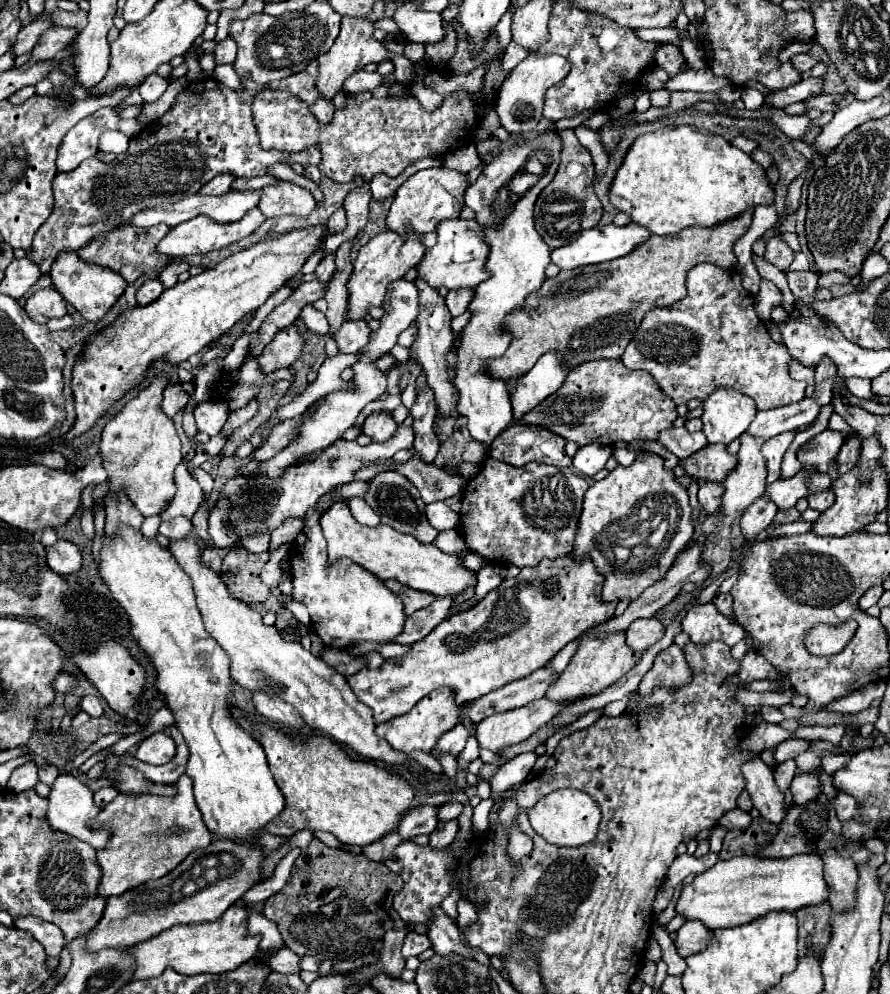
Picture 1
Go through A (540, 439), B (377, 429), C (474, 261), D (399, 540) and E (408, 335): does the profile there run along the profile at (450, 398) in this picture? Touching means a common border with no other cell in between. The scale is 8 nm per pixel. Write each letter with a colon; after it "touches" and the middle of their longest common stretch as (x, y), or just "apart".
A: apart
B: apart
C: touches (427, 283)
D: apart
E: touches (416, 334)

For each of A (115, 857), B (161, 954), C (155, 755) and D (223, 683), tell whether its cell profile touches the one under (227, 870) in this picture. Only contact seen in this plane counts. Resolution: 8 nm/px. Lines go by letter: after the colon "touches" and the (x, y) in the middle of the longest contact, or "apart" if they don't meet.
A: touches (164, 874)
B: touches (181, 924)
C: apart
D: touches (240, 844)

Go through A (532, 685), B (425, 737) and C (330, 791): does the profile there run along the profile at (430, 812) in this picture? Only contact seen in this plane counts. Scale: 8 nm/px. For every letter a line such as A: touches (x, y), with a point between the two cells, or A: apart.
A: apart
B: apart
C: touches (401, 818)

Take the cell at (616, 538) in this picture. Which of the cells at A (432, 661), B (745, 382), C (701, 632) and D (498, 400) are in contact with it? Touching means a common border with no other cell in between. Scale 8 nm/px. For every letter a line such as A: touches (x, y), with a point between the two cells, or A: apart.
A: touches (598, 571)
B: apart
C: apart
D: apart

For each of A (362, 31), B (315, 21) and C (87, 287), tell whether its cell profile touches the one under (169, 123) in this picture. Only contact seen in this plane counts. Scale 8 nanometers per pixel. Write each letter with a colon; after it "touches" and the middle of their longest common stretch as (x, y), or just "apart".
A: touches (316, 82)
B: touches (278, 80)
C: touches (57, 255)

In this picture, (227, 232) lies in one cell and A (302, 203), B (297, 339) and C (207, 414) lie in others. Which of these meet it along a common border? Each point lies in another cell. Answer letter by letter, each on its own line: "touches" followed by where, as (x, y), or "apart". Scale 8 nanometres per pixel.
A: touches (261, 213)
B: apart
C: apart

